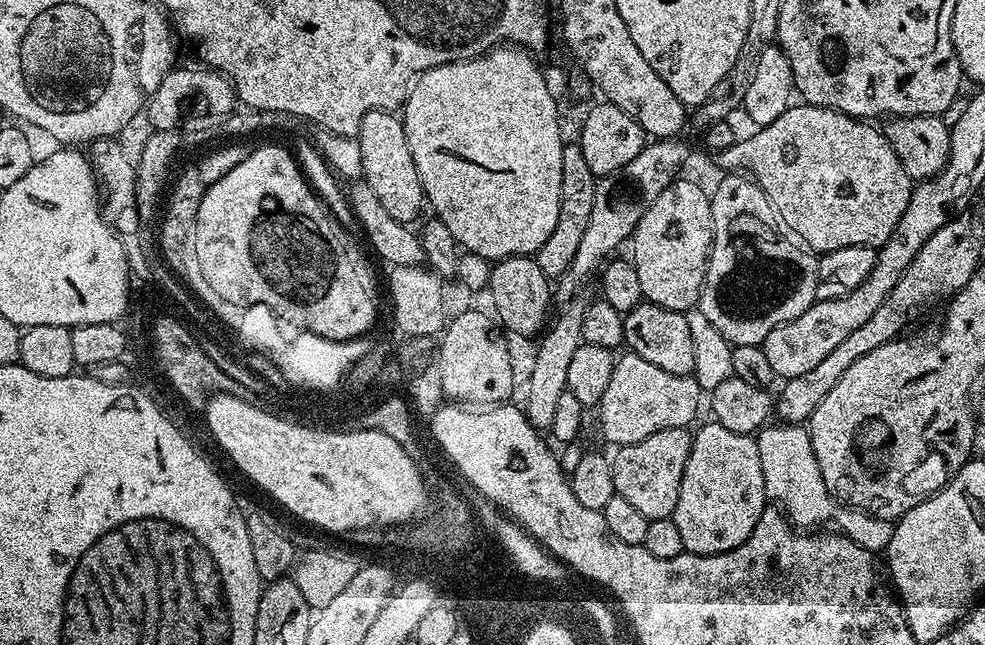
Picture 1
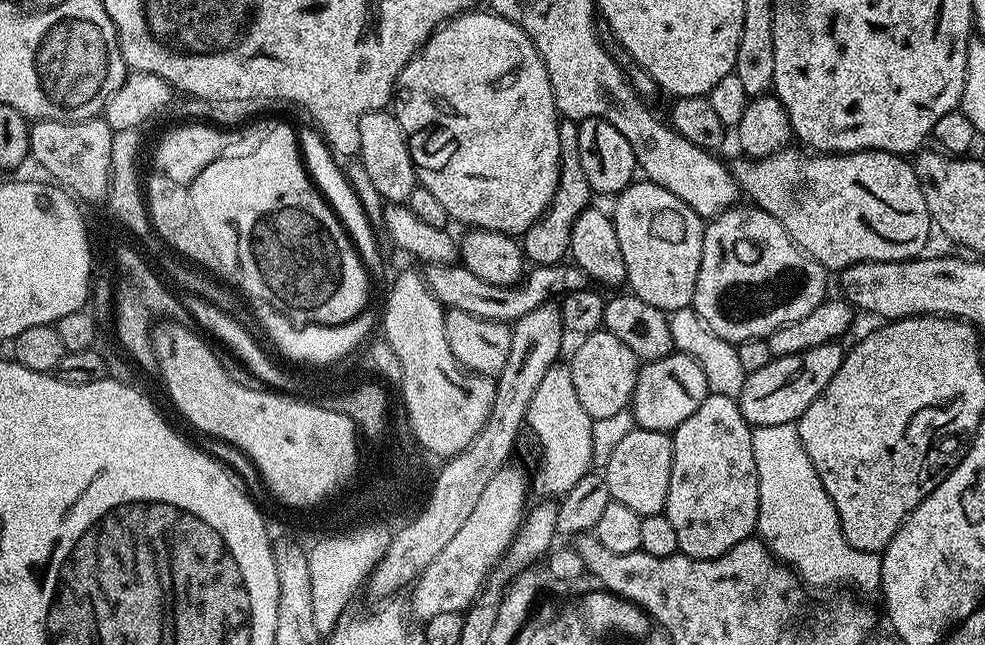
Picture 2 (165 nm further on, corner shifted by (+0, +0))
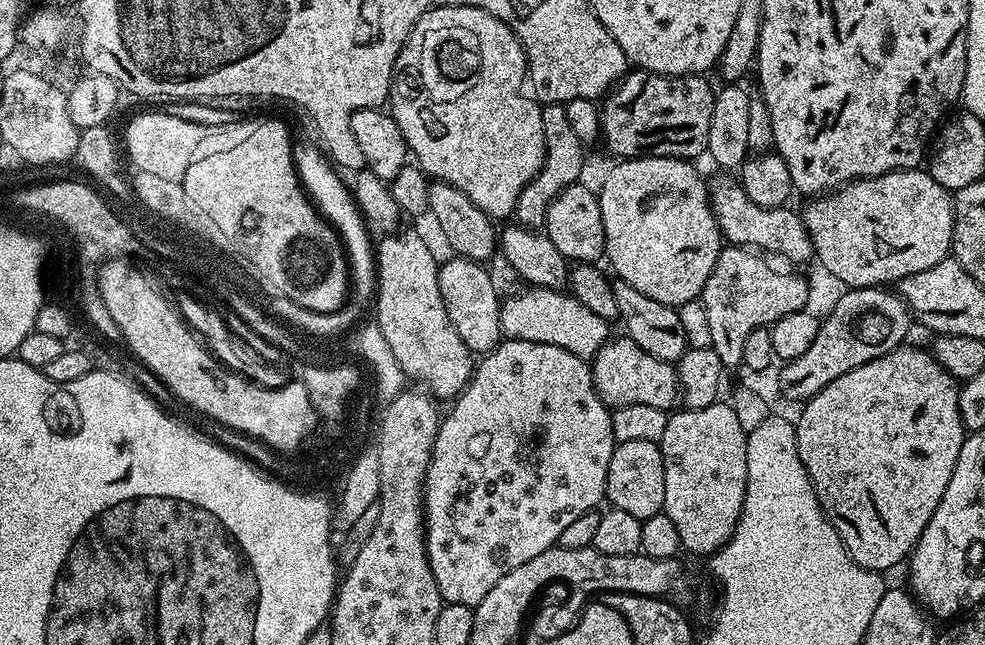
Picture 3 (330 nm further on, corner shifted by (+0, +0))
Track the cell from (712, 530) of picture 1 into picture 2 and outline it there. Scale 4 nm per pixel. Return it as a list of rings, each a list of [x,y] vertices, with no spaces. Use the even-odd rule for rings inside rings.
[[[709,394],[698,410],[672,429],[672,465],[670,490],[666,490],[666,506],[662,515],[678,533],[680,552],[695,560],[718,558],[738,542],[756,532],[758,522],[758,466],[754,466],[751,424],[742,418],[739,403],[722,394]]]

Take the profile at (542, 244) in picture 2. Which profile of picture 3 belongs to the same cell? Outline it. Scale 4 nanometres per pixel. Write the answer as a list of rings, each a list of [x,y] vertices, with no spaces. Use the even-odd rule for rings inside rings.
[[[544,104],[540,109],[542,126],[544,127],[544,164],[536,177],[518,194],[518,202],[514,213],[517,225],[533,230],[544,227],[544,219],[550,210],[550,202],[566,190],[566,186],[577,183],[581,179],[580,171],[584,168],[585,145],[580,143],[578,134],[570,126],[570,118],[566,118],[566,107],[562,104]]]

